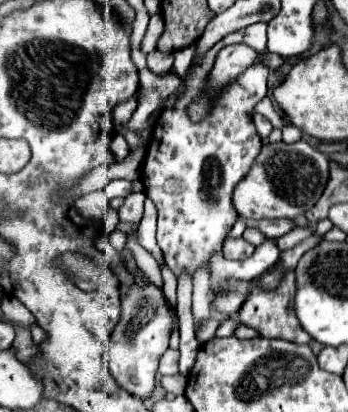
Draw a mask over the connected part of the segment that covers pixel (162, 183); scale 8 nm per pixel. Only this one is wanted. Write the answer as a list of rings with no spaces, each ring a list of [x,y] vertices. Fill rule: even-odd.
[[[256,23],[236,33],[230,33],[202,57],[200,65],[196,67],[196,73],[188,79],[188,89],[184,91],[184,97],[180,97],[174,109],[168,109],[158,117],[152,129],[152,137],[148,141],[146,159],[142,167],[146,195],[158,207],[156,239],[160,249],[164,251],[166,263],[178,275],[182,269],[194,273],[194,269],[202,261],[210,261],[214,287],[228,277],[236,277],[242,281],[258,277],[260,273],[264,273],[264,269],[270,269],[280,255],[276,239],[266,239],[262,245],[254,249],[252,257],[244,261],[228,261],[220,253],[222,239],[228,235],[228,231],[238,219],[236,209],[232,209],[232,189],[236,187],[236,181],[244,177],[248,165],[252,165],[262,145],[252,123],[250,111],[254,111],[254,105],[268,93],[266,83],[270,69],[246,67],[236,77],[236,81],[220,89],[220,93],[214,97],[212,107],[200,121],[192,121],[190,117],[190,105],[200,95],[200,91],[194,91],[192,87],[196,79],[204,81],[206,85],[206,75],[210,75],[216,55],[220,53],[220,49],[232,43],[244,43],[252,47],[256,53],[268,53],[266,29],[268,29],[266,23]]]

